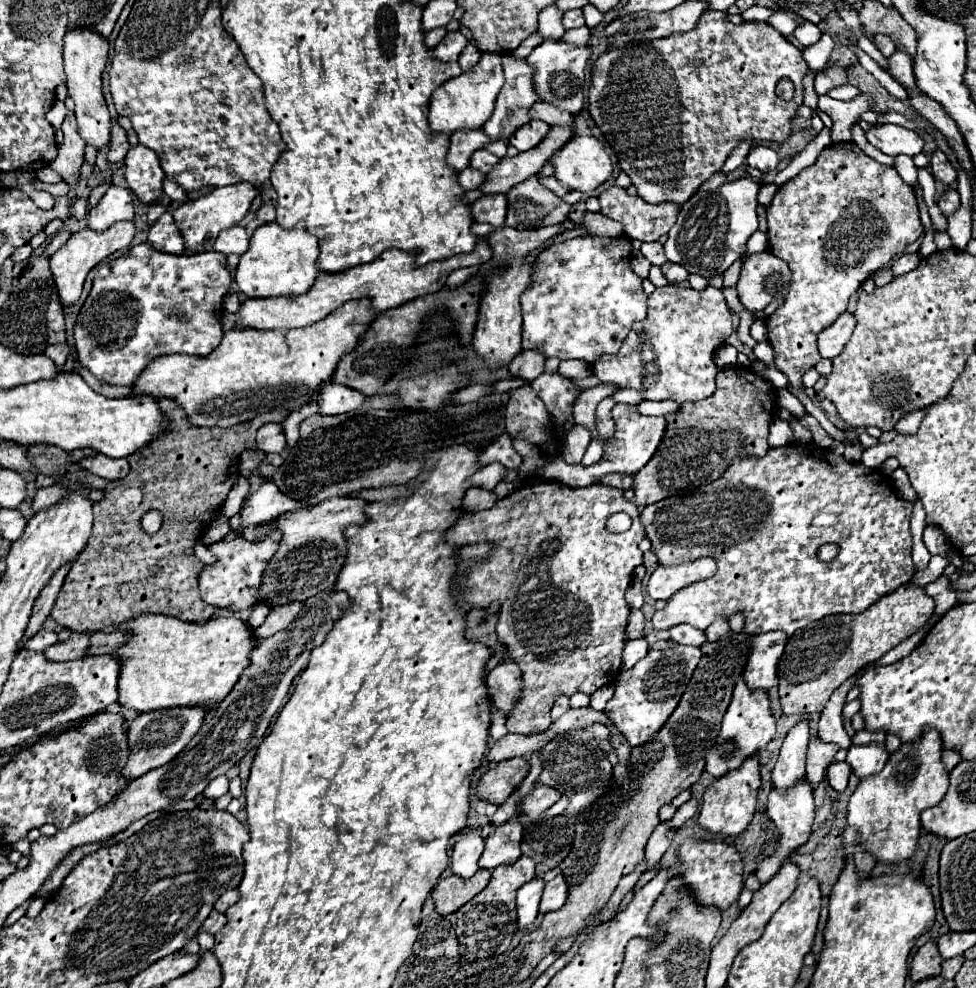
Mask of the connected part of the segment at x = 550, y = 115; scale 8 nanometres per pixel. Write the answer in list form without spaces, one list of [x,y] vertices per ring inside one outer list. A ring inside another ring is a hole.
[[[535,102],[529,108],[529,118],[531,120],[543,120],[549,126],[571,126],[573,124],[573,116],[569,116],[567,112],[559,112],[557,108],[553,108],[547,102]]]

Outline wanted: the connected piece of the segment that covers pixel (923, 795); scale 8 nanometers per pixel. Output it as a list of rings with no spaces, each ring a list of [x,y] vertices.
[[[925,732],[923,740],[915,744],[901,744],[901,748],[889,756],[879,776],[871,776],[859,782],[847,806],[847,824],[855,826],[861,836],[861,848],[869,852],[877,862],[899,864],[913,856],[921,832],[921,812],[939,804],[949,788],[949,774],[941,762],[939,736]]]

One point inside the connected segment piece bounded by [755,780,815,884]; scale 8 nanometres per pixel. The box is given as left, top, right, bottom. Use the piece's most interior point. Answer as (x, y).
(792, 810)

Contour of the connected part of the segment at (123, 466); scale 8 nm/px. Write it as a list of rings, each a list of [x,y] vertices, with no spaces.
[[[95,456],[95,458],[83,458],[81,466],[85,466],[91,474],[107,478],[107,480],[121,480],[129,474],[127,458],[109,458],[109,456]]]

